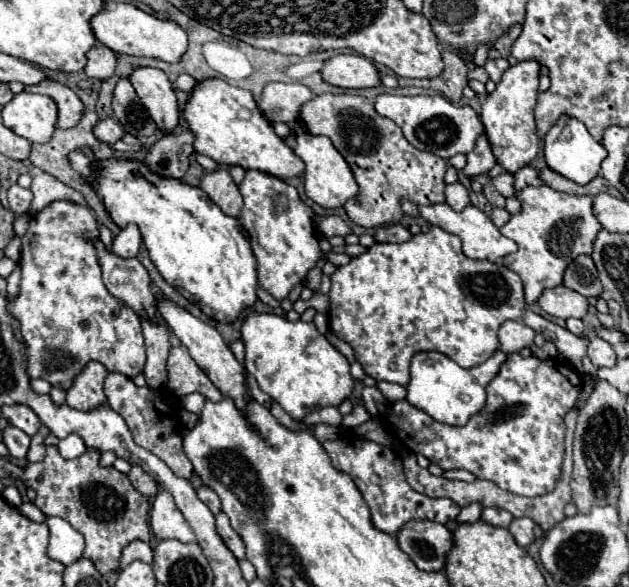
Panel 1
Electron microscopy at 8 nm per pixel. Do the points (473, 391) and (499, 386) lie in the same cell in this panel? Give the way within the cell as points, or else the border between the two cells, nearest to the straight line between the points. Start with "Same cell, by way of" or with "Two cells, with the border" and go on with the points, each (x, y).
Two cells, with the border (452, 425), (465, 425), (472, 415), (475, 415), (484, 408), (485, 400), (487, 399), (486, 387), (496, 377), (500, 367), (506, 362), (507, 354)

